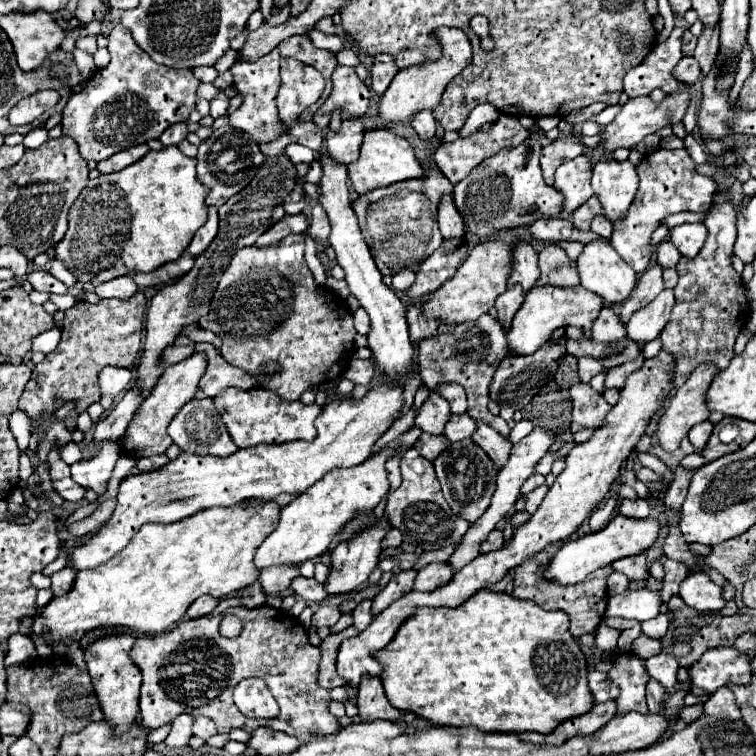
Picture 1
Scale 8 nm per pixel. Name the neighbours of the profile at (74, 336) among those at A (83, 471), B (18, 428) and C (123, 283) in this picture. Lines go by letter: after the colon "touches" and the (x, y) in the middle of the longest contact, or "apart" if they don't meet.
A: apart
B: touches (26, 415)
C: touches (120, 298)

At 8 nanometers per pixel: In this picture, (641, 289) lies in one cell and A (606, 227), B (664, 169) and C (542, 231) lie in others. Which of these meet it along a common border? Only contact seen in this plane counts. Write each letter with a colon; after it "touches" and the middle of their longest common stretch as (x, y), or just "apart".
A: apart
B: touches (646, 268)
C: apart

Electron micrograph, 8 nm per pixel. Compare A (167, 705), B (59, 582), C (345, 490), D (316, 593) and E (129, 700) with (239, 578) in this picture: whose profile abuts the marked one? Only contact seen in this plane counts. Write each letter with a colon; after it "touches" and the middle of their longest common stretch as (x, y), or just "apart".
A: touches (163, 631)
B: touches (71, 589)
C: touches (263, 540)
D: apart
E: touches (84, 660)

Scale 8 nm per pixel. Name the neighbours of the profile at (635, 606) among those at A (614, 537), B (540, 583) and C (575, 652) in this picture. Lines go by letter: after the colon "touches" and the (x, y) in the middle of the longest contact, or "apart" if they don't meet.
A: apart
B: touches (605, 606)
C: apart

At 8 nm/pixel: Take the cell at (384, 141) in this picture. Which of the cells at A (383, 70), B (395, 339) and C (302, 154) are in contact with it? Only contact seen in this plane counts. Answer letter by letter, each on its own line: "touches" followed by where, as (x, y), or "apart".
A: apart
B: touches (347, 175)
C: apart

